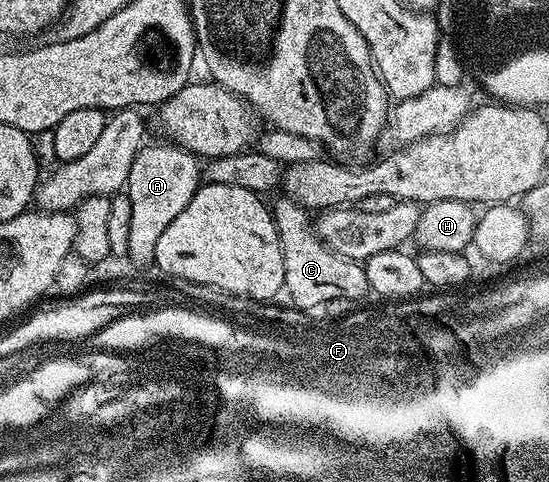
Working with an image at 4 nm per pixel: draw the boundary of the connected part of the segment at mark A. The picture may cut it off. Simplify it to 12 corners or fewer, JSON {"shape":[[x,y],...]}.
{"shape":[[144,144],[129,167],[127,257],[154,262],[157,239],[201,184],[195,154]]}

